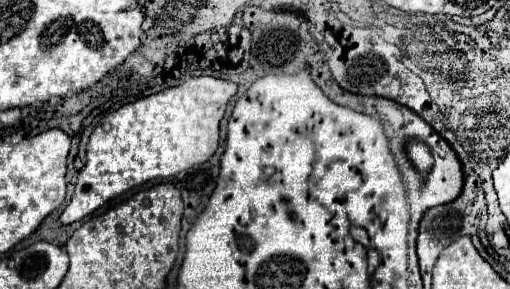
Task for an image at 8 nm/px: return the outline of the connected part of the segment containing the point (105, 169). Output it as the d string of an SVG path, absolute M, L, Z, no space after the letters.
M191 77L177 87L127 103L107 115L91 133L87 163L79 171L75 193L61 213L61 223L75 223L91 215L109 199L151 179L177 175L209 161L219 147L219 123L237 85L215 77Z

